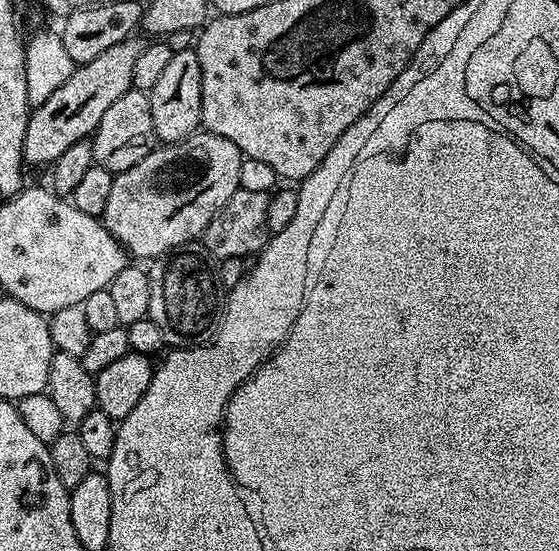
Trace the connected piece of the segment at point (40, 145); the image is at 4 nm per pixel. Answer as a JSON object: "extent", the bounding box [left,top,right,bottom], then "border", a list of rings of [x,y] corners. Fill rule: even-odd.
{"extent":[23,37,145,168],"border":[[[130,37],[119,41],[119,45],[111,45],[111,49],[99,53],[95,61],[87,61],[74,66],[71,77],[55,89],[55,93],[45,95],[42,103],[32,108],[27,125],[27,137],[23,137],[23,157],[30,168],[51,165],[64,151],[79,141],[89,139],[97,130],[99,121],[103,121],[103,113],[107,113],[114,101],[119,101],[123,93],[133,86],[135,61],[139,53],[143,53],[145,43]]]}

